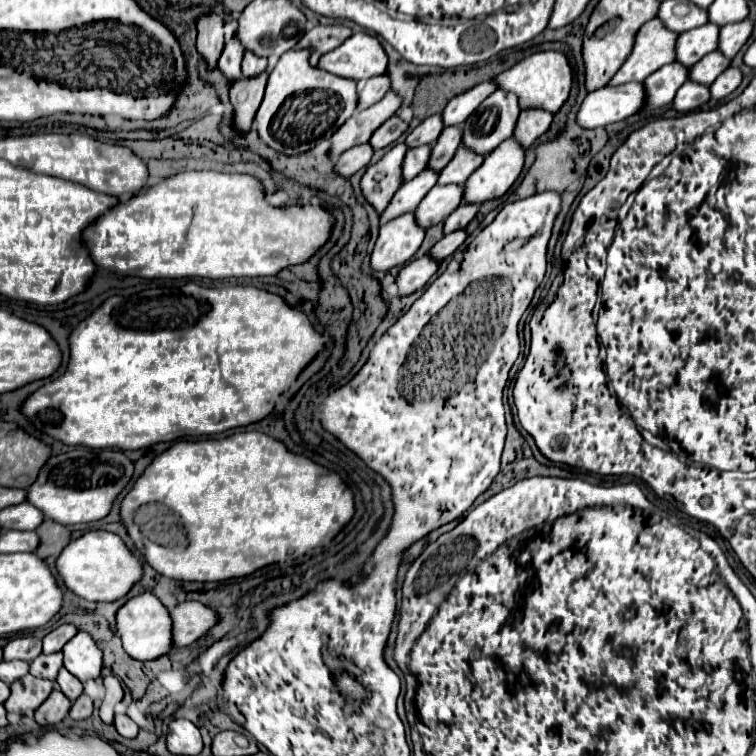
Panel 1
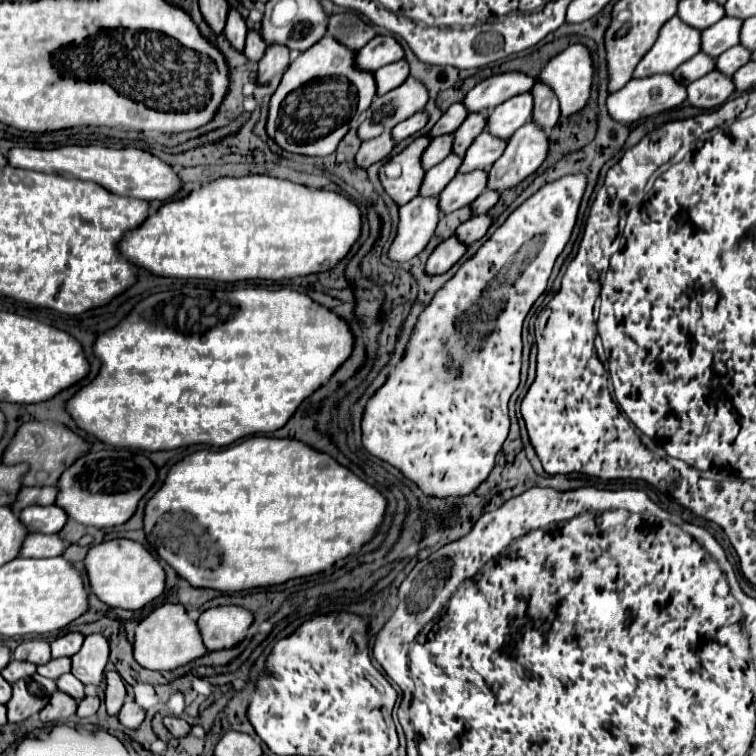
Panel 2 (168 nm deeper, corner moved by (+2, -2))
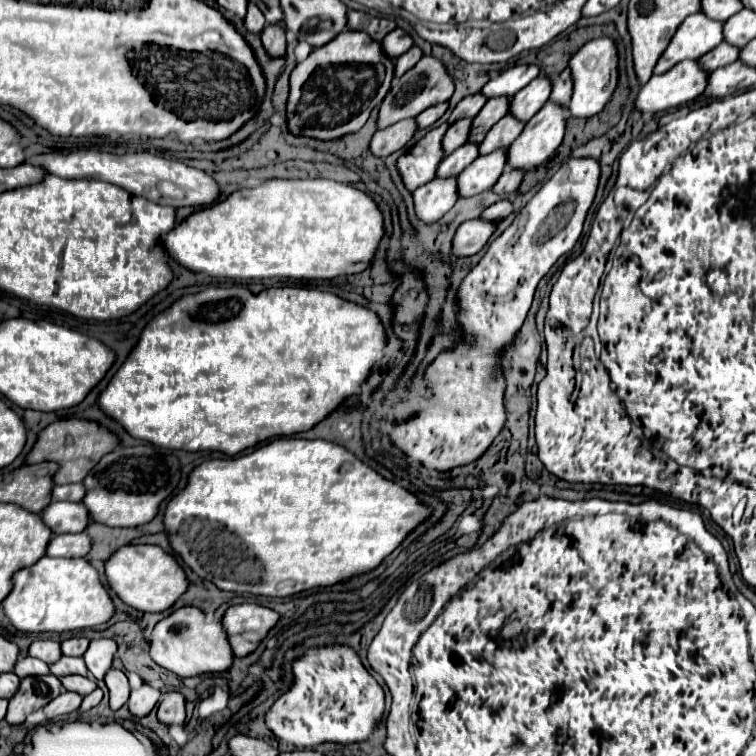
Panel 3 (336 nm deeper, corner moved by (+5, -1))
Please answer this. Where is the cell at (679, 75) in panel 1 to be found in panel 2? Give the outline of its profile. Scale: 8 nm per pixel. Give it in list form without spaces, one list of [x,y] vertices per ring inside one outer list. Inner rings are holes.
[[[699,52],[697,56],[693,56],[691,60],[687,60],[685,64],[681,64],[673,74],[679,78],[679,80],[685,80],[687,84],[695,82],[697,78],[705,76],[707,72],[715,70],[715,58],[711,58],[709,54],[705,52]]]

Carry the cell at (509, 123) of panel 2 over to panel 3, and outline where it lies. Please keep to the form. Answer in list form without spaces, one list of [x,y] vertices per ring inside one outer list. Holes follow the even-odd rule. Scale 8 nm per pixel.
[[[540,75],[510,99],[510,115],[522,121],[532,119],[540,111],[540,107],[548,101],[548,95],[550,95],[550,81],[544,75]]]

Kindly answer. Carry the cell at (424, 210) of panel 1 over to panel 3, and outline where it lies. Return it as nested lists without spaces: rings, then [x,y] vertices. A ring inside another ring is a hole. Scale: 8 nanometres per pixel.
[[[498,149],[490,155],[478,157],[472,165],[468,165],[458,177],[458,197],[472,197],[488,191],[506,165],[506,149]]]

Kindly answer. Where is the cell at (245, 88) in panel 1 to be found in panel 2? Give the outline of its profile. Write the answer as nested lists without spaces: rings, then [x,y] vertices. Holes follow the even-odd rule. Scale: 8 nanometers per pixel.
[[[269,44],[259,60],[259,82],[271,82],[275,74],[289,66],[289,48],[283,44]]]

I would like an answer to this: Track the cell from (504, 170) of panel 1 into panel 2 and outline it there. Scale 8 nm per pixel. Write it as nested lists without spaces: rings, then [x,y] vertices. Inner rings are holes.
[[[535,122],[521,126],[511,138],[503,156],[491,166],[487,188],[507,190],[531,176],[547,158],[549,136]]]

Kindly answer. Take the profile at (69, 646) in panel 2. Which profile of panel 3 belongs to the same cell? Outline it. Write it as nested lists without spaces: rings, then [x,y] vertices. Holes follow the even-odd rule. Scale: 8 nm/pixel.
[[[70,637],[70,639],[64,639],[60,643],[60,649],[62,649],[62,655],[70,655],[70,657],[80,657],[84,655],[84,651],[88,649],[88,639],[86,637]]]

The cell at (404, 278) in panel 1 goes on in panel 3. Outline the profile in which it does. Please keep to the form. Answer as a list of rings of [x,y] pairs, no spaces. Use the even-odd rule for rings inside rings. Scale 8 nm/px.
[[[482,219],[464,221],[454,233],[452,255],[470,257],[470,255],[478,253],[488,243],[494,229],[496,229],[496,223],[490,223],[490,221],[482,221]]]

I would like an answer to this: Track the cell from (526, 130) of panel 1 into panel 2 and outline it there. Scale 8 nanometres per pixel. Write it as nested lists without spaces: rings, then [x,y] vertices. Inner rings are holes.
[[[537,82],[533,86],[533,98],[535,98],[535,108],[533,108],[533,122],[541,124],[543,128],[547,128],[547,132],[557,124],[561,110],[559,110],[559,100],[555,96],[555,92],[551,90],[549,84],[545,82]]]

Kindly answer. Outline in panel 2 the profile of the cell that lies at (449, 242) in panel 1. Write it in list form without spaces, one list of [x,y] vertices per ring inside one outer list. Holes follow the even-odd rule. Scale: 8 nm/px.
[[[479,214],[479,216],[473,216],[467,222],[463,222],[455,234],[459,234],[461,240],[465,240],[465,244],[473,244],[487,234],[491,224],[493,224],[493,218],[489,214]]]

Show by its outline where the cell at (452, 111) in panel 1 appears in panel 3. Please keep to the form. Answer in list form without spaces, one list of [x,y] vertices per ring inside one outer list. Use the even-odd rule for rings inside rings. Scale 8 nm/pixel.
[[[518,65],[518,67],[510,67],[502,73],[498,73],[494,79],[490,79],[484,87],[482,87],[482,95],[490,97],[512,97],[516,95],[522,87],[526,87],[532,79],[536,79],[540,73],[540,69],[536,69],[536,65]]]

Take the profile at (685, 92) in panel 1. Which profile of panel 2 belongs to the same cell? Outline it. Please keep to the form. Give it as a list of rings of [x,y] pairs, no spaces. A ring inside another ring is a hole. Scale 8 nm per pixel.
[[[713,70],[687,86],[687,92],[689,92],[687,100],[697,108],[705,108],[705,110],[717,108],[735,92],[733,86],[735,84],[731,76],[725,76],[719,70]]]

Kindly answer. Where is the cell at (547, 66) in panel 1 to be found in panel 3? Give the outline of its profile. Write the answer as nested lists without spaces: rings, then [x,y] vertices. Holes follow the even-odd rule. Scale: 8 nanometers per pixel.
[[[608,37],[592,39],[584,43],[568,61],[568,69],[574,77],[574,91],[568,103],[568,111],[572,117],[592,117],[602,111],[610,95],[614,93],[616,81],[618,81],[618,57],[616,57],[616,45]]]

